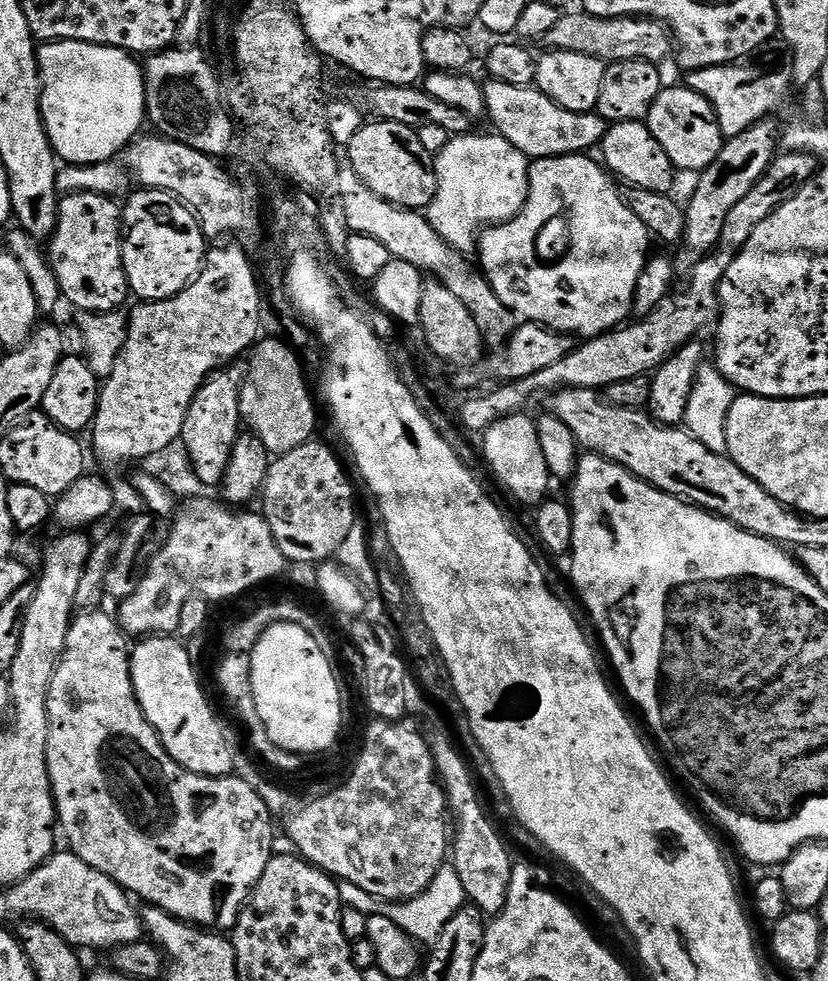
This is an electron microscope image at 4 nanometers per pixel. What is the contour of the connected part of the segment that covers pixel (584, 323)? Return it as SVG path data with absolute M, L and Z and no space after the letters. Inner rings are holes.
M577 154L532 160L528 165L528 197L522 210L505 224L485 228L478 241L479 267L494 294L502 298L510 311L525 321L543 324L554 332L571 334L576 338L601 336L621 327L629 319L627 316L633 315L638 278L650 255L648 227L640 221L638 214L634 214L634 210L630 210L622 192L612 185L613 177L597 161L596 165L592 158L588 154ZM562 206L573 208L573 233L577 245L572 256L568 256L568 261L560 264L560 268L536 268L536 260L532 260L532 236L536 236L536 228L540 228L548 216L558 213Z

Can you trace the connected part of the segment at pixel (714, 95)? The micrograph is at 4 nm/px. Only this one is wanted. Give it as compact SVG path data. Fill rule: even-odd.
M752 62L699 68L686 76L687 87L693 88L702 94L702 98L706 98L706 102L710 102L716 112L720 132L726 138L742 134L742 130L776 114L772 112L778 111L787 102L788 95L794 89L791 63L772 64L765 72L748 63Z

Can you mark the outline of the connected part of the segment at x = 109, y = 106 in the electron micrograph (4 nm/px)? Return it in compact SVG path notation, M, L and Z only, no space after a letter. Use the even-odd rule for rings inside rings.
M77 40L39 45L40 113L57 161L68 166L107 164L141 135L140 127L146 124L146 90L144 69L136 60L121 48Z

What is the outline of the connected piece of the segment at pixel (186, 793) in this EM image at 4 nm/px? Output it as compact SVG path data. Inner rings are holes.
M88 610L77 615L66 634L64 653L60 655L60 661L48 691L48 777L52 783L52 799L56 801L59 831L62 836L64 831L64 836L68 839L67 847L75 856L82 858L86 866L109 876L119 888L131 894L137 901L145 900L143 902L145 905L166 910L166 914L185 920L188 924L195 924L196 927L205 930L215 930L221 934L235 928L241 908L248 900L248 895L251 894L258 878L262 878L262 870L266 870L266 866L274 855L273 813L269 812L264 805L264 800L258 798L258 794L250 790L250 786L246 786L239 776L233 774L199 776L196 772L188 772L181 768L180 763L164 749L164 743L160 741L154 726L146 718L132 685L129 637L120 627L117 617L107 616L104 610Z

